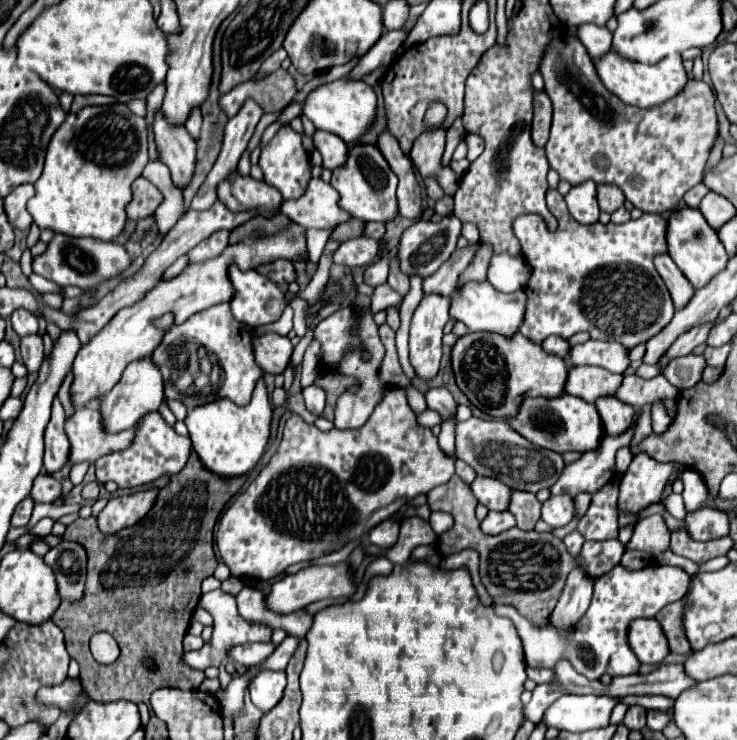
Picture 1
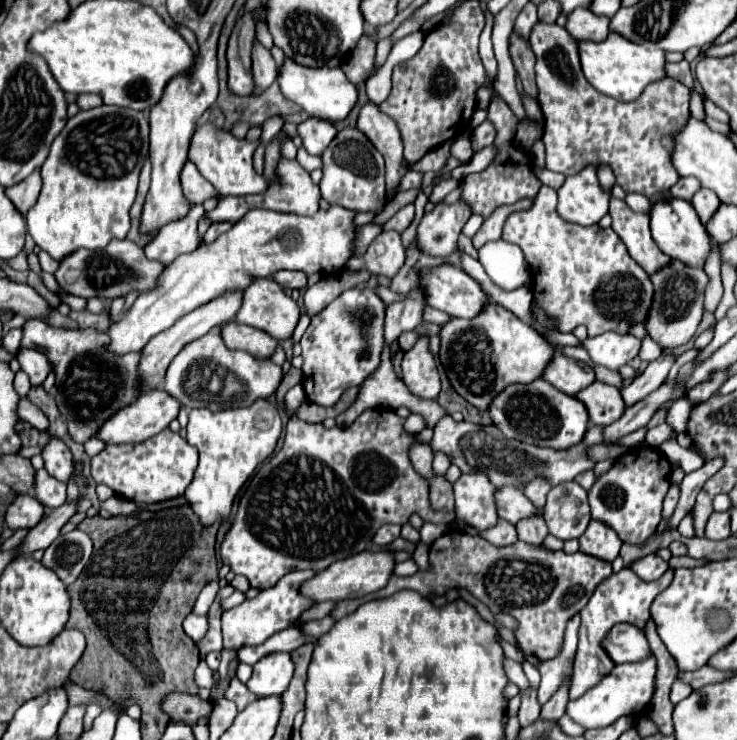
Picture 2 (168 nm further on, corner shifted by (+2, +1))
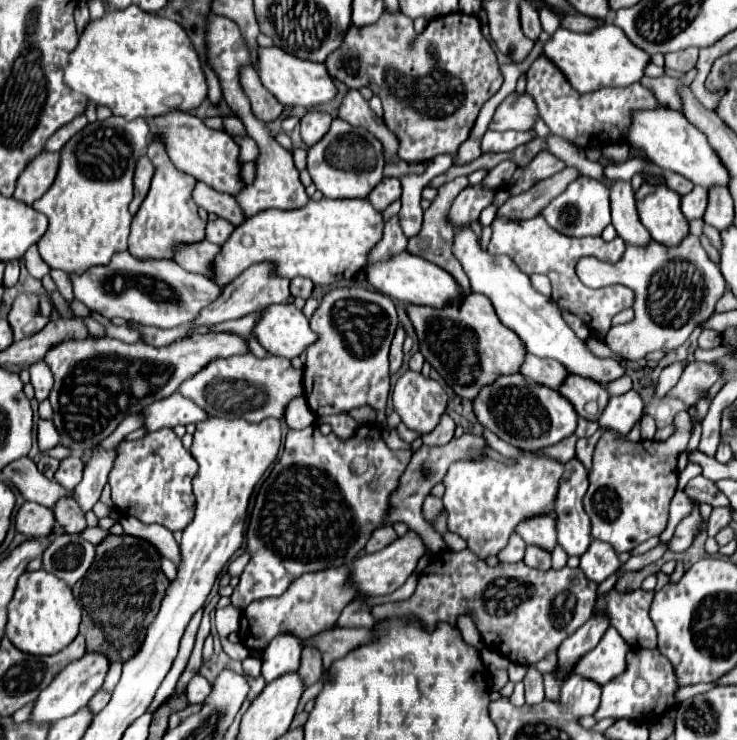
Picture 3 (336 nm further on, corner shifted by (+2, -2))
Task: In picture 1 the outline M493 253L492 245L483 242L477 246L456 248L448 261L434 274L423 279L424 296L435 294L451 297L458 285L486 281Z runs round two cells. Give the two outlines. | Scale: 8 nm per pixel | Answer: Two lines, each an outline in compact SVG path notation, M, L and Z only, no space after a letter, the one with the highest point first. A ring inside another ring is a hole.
M483 242L477 244L472 261L460 275L458 285L468 282L486 281L490 258L493 253L492 245Z
M477 246L456 248L448 261L445 261L434 274L423 279L424 296L435 294L451 297L458 288L460 275L472 261L476 248Z

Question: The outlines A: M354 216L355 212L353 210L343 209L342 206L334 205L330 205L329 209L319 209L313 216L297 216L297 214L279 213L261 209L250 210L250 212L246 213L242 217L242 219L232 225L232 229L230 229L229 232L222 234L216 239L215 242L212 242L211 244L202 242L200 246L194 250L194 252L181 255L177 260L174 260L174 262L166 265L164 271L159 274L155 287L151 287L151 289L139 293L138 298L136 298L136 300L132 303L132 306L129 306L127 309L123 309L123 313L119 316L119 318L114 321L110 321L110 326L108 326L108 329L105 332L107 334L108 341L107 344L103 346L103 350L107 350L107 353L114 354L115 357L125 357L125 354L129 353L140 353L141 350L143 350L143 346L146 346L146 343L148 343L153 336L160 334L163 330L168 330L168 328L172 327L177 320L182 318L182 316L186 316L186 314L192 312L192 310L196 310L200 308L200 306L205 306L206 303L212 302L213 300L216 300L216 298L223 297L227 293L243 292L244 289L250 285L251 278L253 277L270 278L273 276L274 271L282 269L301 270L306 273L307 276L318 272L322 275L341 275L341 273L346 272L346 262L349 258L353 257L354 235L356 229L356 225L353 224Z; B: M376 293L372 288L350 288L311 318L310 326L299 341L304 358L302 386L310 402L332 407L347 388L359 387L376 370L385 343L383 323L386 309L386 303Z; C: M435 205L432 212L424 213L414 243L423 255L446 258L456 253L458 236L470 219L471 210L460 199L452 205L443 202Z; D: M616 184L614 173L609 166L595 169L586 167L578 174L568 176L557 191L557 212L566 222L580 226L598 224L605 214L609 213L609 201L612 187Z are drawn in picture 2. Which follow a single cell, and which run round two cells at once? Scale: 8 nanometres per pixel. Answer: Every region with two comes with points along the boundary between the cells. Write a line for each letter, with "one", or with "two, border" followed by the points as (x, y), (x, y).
A: one
B: one
C: one
D: two, border (597, 169), (596, 176), (599, 185), (609, 193)

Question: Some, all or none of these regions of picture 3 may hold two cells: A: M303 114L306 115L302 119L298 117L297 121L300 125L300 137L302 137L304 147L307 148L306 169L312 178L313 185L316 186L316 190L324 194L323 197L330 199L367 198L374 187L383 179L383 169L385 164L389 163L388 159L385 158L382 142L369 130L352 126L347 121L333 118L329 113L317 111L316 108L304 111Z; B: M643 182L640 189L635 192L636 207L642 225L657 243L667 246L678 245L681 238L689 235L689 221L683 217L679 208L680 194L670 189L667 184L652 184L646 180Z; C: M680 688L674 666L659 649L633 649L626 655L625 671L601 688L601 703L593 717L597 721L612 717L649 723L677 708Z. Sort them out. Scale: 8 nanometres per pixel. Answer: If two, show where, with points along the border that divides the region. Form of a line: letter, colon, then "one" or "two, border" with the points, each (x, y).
A: two, border (333, 118), (323, 135), (313, 144), (306, 147)
B: one
C: one

